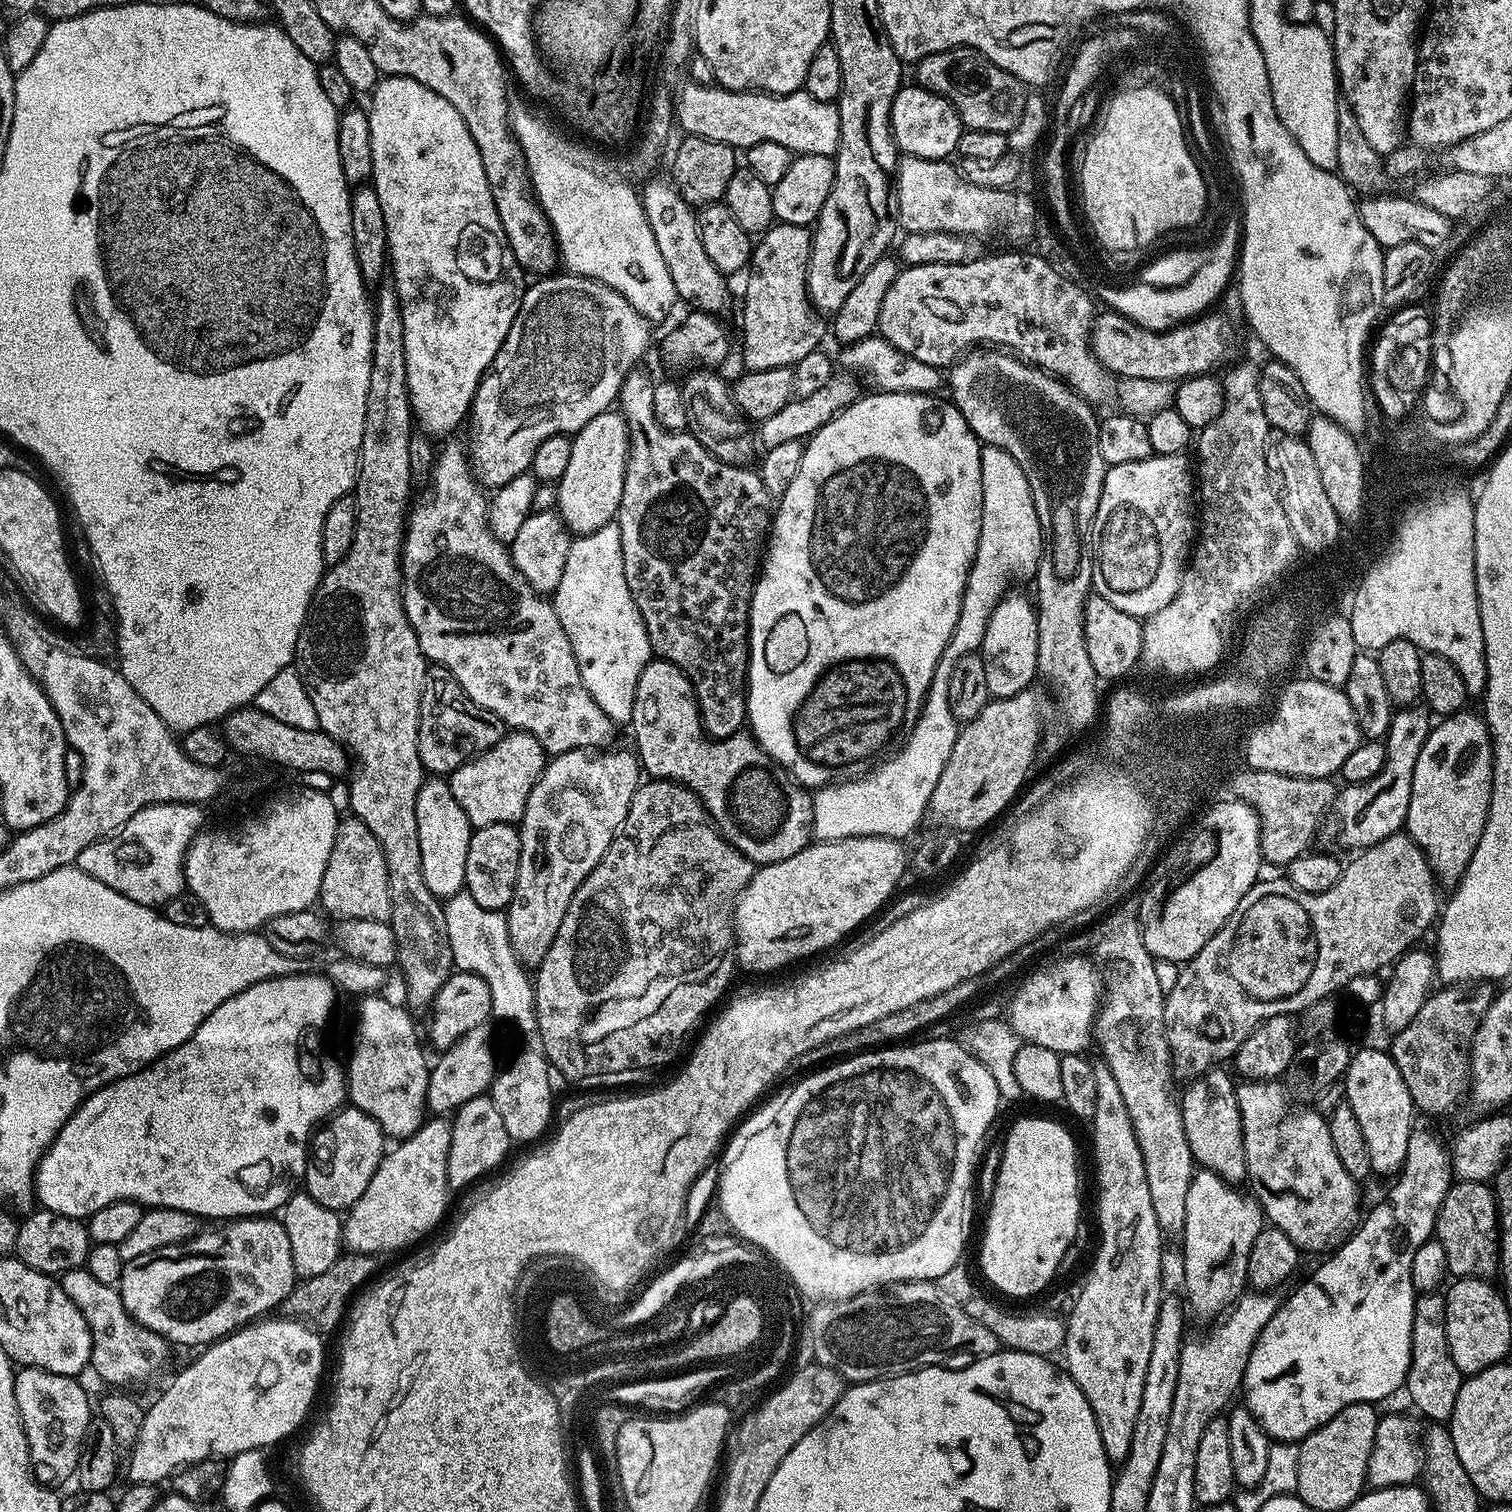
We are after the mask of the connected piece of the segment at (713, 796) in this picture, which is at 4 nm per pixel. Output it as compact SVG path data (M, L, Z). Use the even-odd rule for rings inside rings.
M653 658L642 670L642 678L638 678L638 690L634 694L630 728L636 739L634 751L641 769L653 780L672 780L676 784L685 784L703 802L721 836L729 844L733 844L747 860L751 860L753 865L782 862L808 847L813 839L812 796L775 760L770 759L751 735L737 734L725 740L709 738L700 721L695 688L686 674L669 660Z

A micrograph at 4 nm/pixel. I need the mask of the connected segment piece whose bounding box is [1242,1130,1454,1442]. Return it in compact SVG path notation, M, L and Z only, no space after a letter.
M1413 1130L1410 1134L1410 1146L1406 1150L1404 1167L1396 1179L1398 1179L1396 1186L1389 1192L1388 1197L1381 1204L1374 1205L1372 1213L1369 1216L1367 1213L1359 1221L1355 1231L1335 1249L1337 1252L1325 1264L1318 1265L1316 1273L1305 1284L1298 1285L1293 1290L1292 1297L1289 1300L1285 1299L1281 1303L1279 1310L1274 1314L1274 1318L1270 1318L1270 1322L1266 1322L1266 1326L1262 1328L1262 1334L1258 1334L1258 1342L1254 1342L1254 1350L1250 1350L1250 1362L1246 1362L1246 1374L1242 1385L1242 1397L1244 1396L1245 1400L1243 1400L1243 1403L1246 1405L1248 1413L1257 1420L1262 1426L1262 1430L1273 1441L1299 1442L1305 1440L1311 1432L1318 1430L1326 1422L1330 1422L1330 1418L1334 1418L1334 1414L1346 1410L1346 1406L1351 1404L1375 1405L1376 1400L1384 1400L1387 1396L1394 1395L1399 1388L1401 1391L1405 1387L1410 1358L1412 1357L1414 1302L1418 1295L1414 1282L1410 1278L1410 1265L1414 1262L1414 1250L1418 1250L1418 1246L1422 1246L1427 1240L1433 1239L1438 1210L1442 1206L1449 1188L1454 1183L1452 1157L1446 1140L1444 1144L1443 1138L1436 1132Z

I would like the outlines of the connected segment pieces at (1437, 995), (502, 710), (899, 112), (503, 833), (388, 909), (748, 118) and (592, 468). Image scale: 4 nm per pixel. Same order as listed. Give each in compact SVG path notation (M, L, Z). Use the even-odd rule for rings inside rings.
M1488 982L1470 984L1450 984L1433 991L1428 1001L1414 1014L1414 1022L1406 1026L1406 1030L1395 1033L1391 1037L1390 1055L1402 1074L1402 1082L1406 1082L1406 1090L1410 1090L1410 1098L1417 1109L1429 1112L1432 1116L1444 1116L1460 1099L1465 1099L1470 1088L1468 1061L1472 1058L1472 1040L1476 1036L1478 1026L1490 1010L1494 999L1494 988Z
M451 440L444 442L449 442L449 444L442 446L440 444L438 451L435 453L435 464L432 470L430 487L424 492L426 494L420 501L417 499L411 505L404 530L404 547L400 550L400 574L404 594L404 609L410 626L416 632L424 659L433 665L450 670L452 676L458 682L458 686L462 686L464 693L475 704L482 706L482 710L490 710L490 714L494 714L509 729L525 732L533 736L543 746L545 753L559 754L570 750L578 750L579 748L589 750L607 749L613 743L612 731L614 731L614 725L612 719L606 714L602 714L602 706L598 706L598 702L594 702L594 698L590 698L590 690L586 690L586 686L582 686L582 674L578 674L578 662L574 658L570 638L566 638L566 630L562 630L562 622L558 622L556 607L552 605L551 599L545 598L532 588L530 582L515 568L509 552L509 545L491 532L488 525L489 497L486 495L480 481L472 473L472 466L468 459L465 445L461 441L459 444L458 441ZM476 628L496 628L496 632L488 632L488 636L504 636L504 640L488 640L488 648L452 648L452 644L456 644L456 640L460 640L460 644L464 644L464 640L472 640L472 636L468 636L468 632L476 632Z
M919 86L911 87L901 87L900 93L894 98L894 106L890 114L892 137L897 149L903 155L927 160L943 160L951 157L956 152L958 138L962 131L956 107L937 92L931 92Z
M516 824L482 826L473 831L470 850L466 850L464 888L480 906L492 911L507 909L508 903L514 899L521 850L520 829Z
M355 818L347 819L341 819L336 825L330 862L326 862L326 874L322 874L319 907L324 907L340 920L387 921L392 915L392 903L382 846L363 822Z
M688 82L688 85L674 96L674 120L681 124L690 136L701 136L714 142L728 144L737 150L746 150L758 142L778 142L794 154L826 155L835 157L840 141L840 109L835 103L814 98L803 90L788 92L785 96L774 96L770 92L749 90L734 92L731 88L709 86Z
M609 410L594 418L573 435L570 463L557 488L555 511L570 533L585 536L613 523L622 502L629 447L627 424L621 413Z

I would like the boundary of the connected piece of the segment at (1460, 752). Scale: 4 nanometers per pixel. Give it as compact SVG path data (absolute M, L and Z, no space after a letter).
M1471 710L1443 717L1426 738L1422 754L1418 754L1418 766L1414 766L1410 810L1406 821L1408 835L1424 851L1428 864L1436 876L1437 885L1441 889L1455 889L1466 874L1466 866L1470 866L1470 858L1486 826L1491 797L1492 736L1488 733L1488 723L1484 721L1483 715L1476 713L1475 716Z

